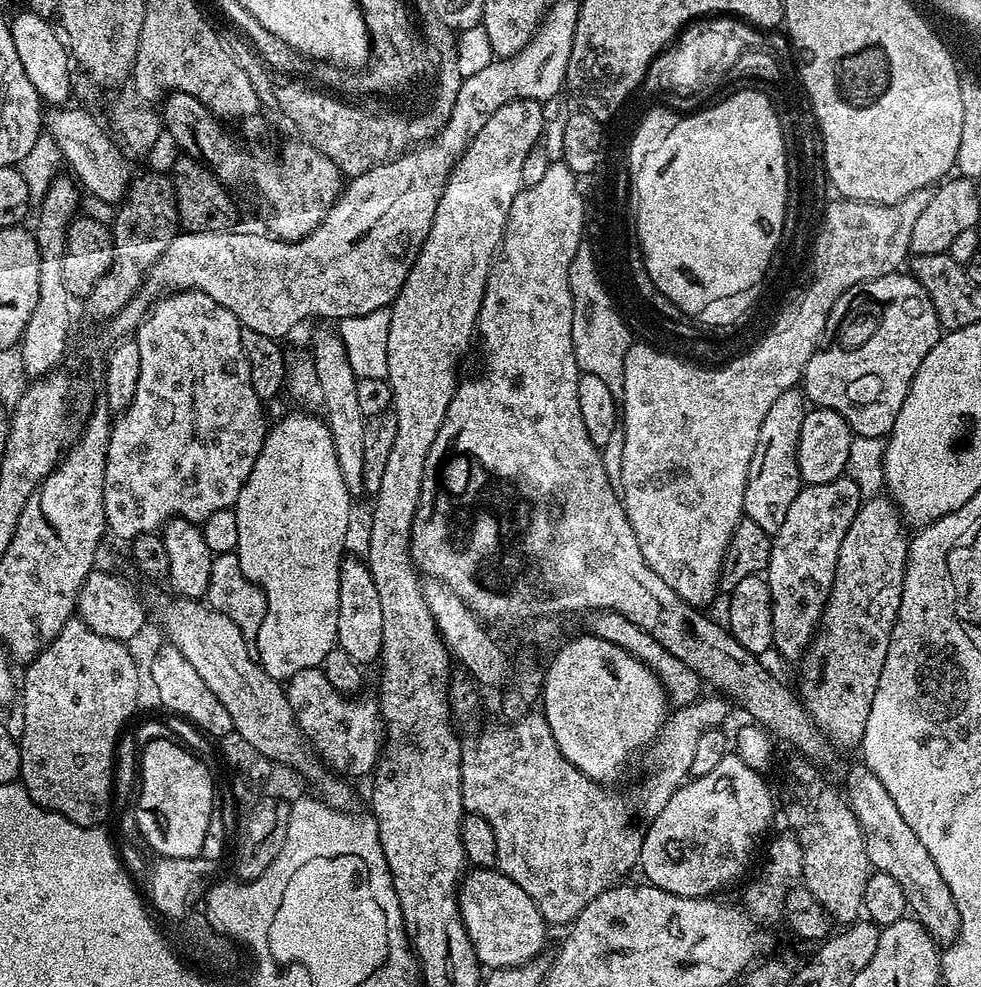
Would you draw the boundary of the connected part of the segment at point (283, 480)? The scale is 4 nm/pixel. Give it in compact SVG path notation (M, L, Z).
M292 412L289 416L282 417L276 425L273 423L269 427L268 437L264 439L264 445L258 454L258 462L254 462L254 470L250 470L250 478L246 478L246 486L242 486L234 505L234 511L238 518L238 546L235 553L240 560L242 574L246 574L246 578L250 578L250 582L260 585L266 598L266 618L262 618L262 630L258 630L258 638L254 642L254 652L260 665L266 670L266 674L270 674L270 678L281 682L291 680L294 674L298 674L302 670L320 668L324 663L326 654L330 654L330 650L337 647L340 561L346 555L344 543L348 540L348 523L352 520L352 503L354 503L354 497L348 492L338 468L334 442L331 440L328 425L319 415L316 417L316 414L304 412Z

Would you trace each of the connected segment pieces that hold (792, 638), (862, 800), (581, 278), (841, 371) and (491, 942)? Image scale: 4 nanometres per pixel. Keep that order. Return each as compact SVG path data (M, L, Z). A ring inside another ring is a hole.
M846 474L834 482L801 487L794 502L790 502L790 510L786 510L782 526L772 536L770 562L766 569L772 603L772 648L780 651L788 660L796 662L803 657L812 643L812 637L816 635L816 629L820 627L834 582L834 570L838 566L838 546L842 546L842 538L846 538L846 530L850 530L850 522L854 522L861 503L858 486Z
M857 762L848 772L842 783L843 791L850 810L854 810L854 818L862 830L862 838L866 846L866 854L873 869L890 874L898 886L902 886L902 894L908 903L907 911L920 925L932 935L937 945L948 946L960 935L960 919L958 908L954 906L954 896L950 888L938 874L938 866L934 866L934 858L930 858L930 850L922 846L918 834L910 830L906 818L894 806L894 798L886 791L886 786L878 782L878 778L868 769L868 765Z
M586 252L581 255L574 254L574 262L570 262L570 294L574 302L574 358L583 374L594 374L599 378L617 398L624 394L624 363L626 362L626 350L634 343L634 338L625 323L617 319L617 312L613 311L613 305L608 296L600 288L600 280L597 280L595 269L592 269L591 259Z
M903 271L892 272L865 284L850 286L850 290L834 302L826 318L826 330L820 337L820 345L814 354L810 354L810 362L806 362L804 367L802 391L807 403L842 414L855 435L887 437L898 410L902 410L902 402L906 402L910 382L914 374L918 374L918 366L922 366L922 358L930 354L941 335L934 302L930 302L930 294L926 294L912 275Z
M472 868L460 881L460 913L466 934L485 969L516 968L528 964L545 951L544 939L550 931L540 908L509 876L496 868Z

